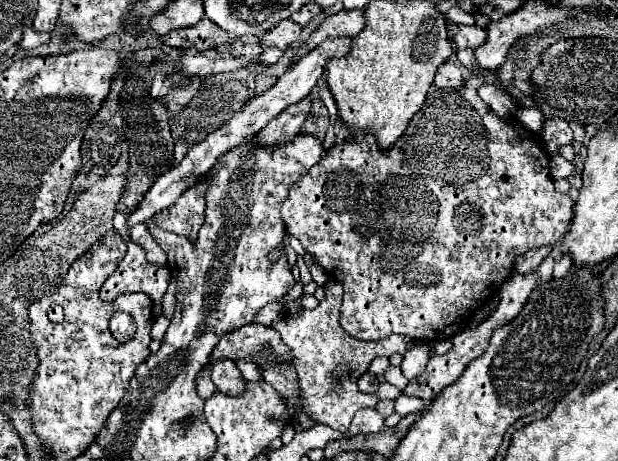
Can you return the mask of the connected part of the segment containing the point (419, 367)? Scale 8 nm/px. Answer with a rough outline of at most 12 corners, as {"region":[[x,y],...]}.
{"region":[[423,345],[413,347],[401,363],[403,375],[411,381],[425,371],[429,361]]}

